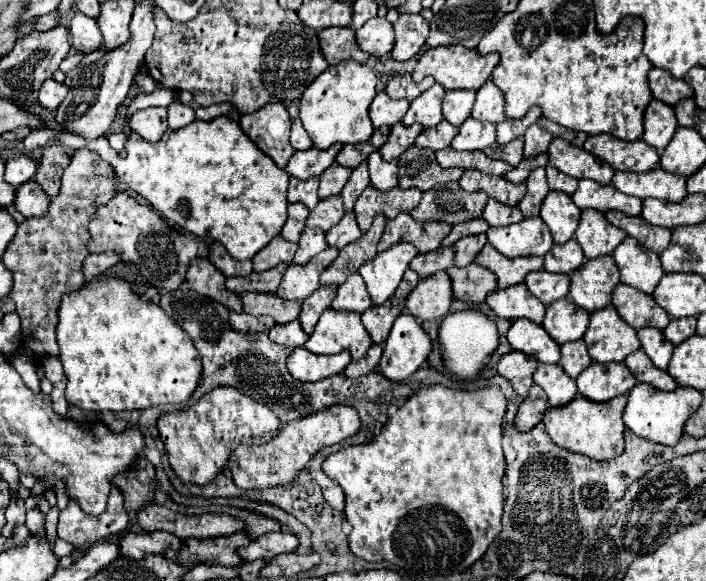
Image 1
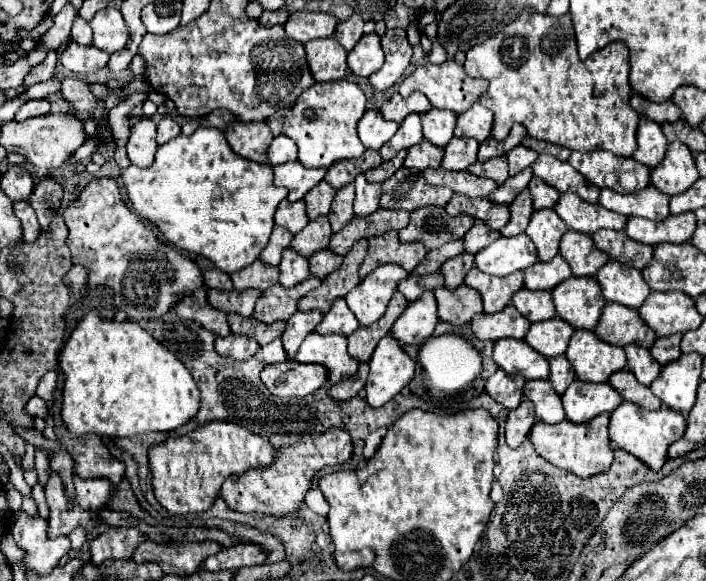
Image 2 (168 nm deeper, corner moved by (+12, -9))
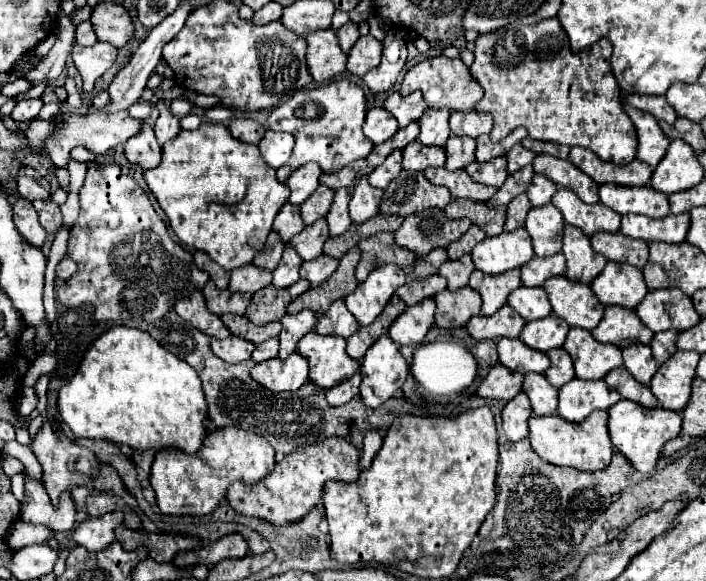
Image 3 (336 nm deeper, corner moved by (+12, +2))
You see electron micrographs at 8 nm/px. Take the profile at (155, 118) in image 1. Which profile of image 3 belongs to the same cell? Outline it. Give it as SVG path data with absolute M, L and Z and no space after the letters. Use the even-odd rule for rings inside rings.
M144 125L144 129L136 135L130 137L124 143L124 155L130 163L138 165L140 169L154 169L160 163L160 145L156 141L156 135L152 127Z

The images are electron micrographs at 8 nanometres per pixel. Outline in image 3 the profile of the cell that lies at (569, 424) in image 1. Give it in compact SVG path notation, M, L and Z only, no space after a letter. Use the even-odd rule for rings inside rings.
M592 413L588 421L580 421L580 425L568 425L558 415L548 415L548 417L530 417L530 443L536 455L542 461L548 461L552 465L560 467L574 467L580 471L598 471L608 467L614 447L608 435L608 413Z

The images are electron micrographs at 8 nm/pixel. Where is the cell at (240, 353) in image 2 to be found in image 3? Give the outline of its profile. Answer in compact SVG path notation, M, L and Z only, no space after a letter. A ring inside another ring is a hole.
M228 337L224 341L210 341L210 349L216 357L220 357L226 363L242 363L246 359L250 359L254 345L250 341L244 341L240 337Z

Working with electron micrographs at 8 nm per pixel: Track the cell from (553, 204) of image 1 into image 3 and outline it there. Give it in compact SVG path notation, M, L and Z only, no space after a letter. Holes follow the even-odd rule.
M554 205L532 207L526 217L526 231L532 237L536 257L552 257L562 251L564 219Z

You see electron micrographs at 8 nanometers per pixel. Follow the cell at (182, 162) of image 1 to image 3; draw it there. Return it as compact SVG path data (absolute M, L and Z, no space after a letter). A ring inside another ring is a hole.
M204 121L196 131L182 131L176 141L168 141L162 147L162 161L156 169L144 171L144 179L168 215L170 227L176 237L198 251L210 255L214 263L232 271L252 263L256 253L264 247L272 221L288 201L288 187L276 181L276 169L272 169L256 145L236 141L224 123Z

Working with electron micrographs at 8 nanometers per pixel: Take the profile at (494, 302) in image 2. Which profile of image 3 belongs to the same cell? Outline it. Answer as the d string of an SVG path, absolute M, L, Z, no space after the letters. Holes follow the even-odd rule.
M512 269L512 273L502 273L500 277L488 277L474 271L468 285L482 297L482 315L490 317L504 307L508 295L520 287L520 271Z

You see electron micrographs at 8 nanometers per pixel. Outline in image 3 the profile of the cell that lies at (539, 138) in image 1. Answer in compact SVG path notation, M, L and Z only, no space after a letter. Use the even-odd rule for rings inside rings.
M514 145L514 147L508 151L508 155L506 155L506 159L508 159L508 173L512 175L512 173L516 173L518 169L530 165L530 163L534 161L534 157L536 157L536 153L524 149L522 145Z

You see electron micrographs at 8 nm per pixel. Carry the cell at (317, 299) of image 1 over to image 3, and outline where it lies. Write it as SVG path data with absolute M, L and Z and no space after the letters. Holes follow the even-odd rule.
M306 309L306 311L300 311L300 313L296 313L296 315L286 315L286 317L282 317L282 333L280 333L280 353L278 353L278 357L280 359L286 359L288 355L292 355L294 351L296 351L296 345L298 345L298 341L306 335L306 333L310 333L310 331L314 331L314 325L316 325L316 315L310 311L310 309Z

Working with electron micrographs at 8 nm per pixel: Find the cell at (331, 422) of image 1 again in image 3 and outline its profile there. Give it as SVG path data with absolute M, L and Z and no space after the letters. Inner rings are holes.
M330 437L316 445L294 449L288 457L276 463L276 469L256 485L232 483L228 489L228 503L238 515L258 517L274 527L284 527L302 521L322 499L326 481L356 481L360 475L358 469L358 449L344 441L344 437Z

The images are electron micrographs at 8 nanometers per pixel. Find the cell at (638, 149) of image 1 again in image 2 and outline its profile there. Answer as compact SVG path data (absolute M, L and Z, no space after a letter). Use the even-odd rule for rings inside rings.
M598 150L594 152L572 152L568 162L586 178L590 180L594 186L598 188L612 188L616 192L636 192L642 190L650 184L650 168L636 162L634 158L622 158L622 156L614 156L612 152L604 152Z

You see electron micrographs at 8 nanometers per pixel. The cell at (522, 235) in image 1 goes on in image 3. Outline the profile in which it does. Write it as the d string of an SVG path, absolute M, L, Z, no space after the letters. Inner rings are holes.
M526 229L500 233L486 237L472 249L472 261L478 271L486 275L500 275L512 269L520 269L534 257L532 241Z

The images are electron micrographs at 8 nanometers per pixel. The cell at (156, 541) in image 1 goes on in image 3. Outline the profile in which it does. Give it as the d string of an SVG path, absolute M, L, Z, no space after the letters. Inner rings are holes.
M112 511L102 517L86 517L76 529L74 529L74 541L78 545L84 545L88 551L104 549L114 541L114 527L122 525L122 511Z

